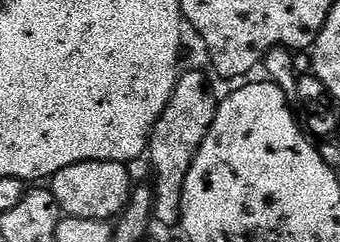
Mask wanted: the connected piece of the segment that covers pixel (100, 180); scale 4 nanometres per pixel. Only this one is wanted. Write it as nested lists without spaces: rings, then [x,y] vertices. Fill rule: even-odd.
[[[89,160],[64,166],[64,170],[60,170],[52,177],[48,187],[65,215],[110,222],[121,216],[131,198],[130,170],[125,164],[107,160]]]

